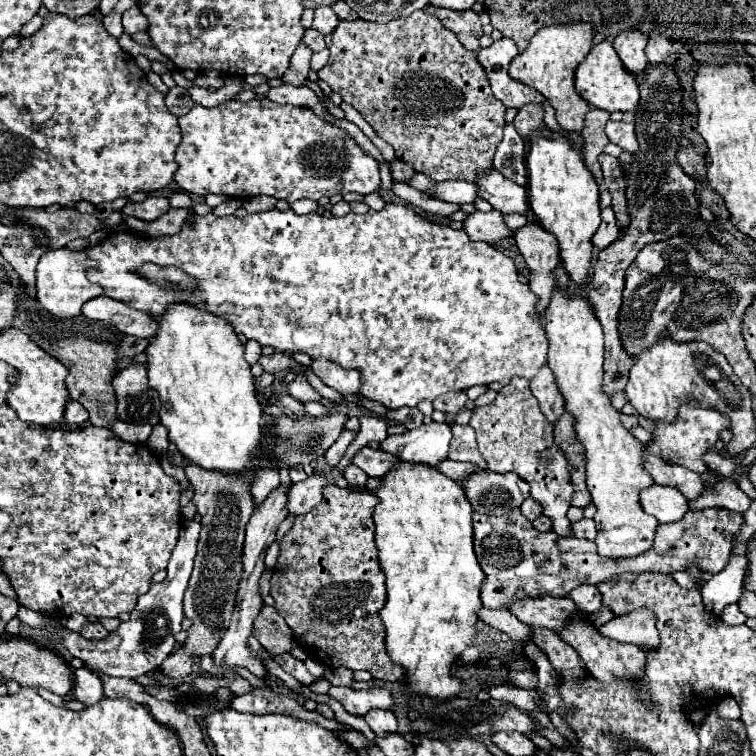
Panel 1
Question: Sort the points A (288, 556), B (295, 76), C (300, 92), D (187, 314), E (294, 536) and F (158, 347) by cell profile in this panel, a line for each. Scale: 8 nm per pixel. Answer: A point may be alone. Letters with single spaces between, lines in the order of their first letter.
A E
B
C
D F

